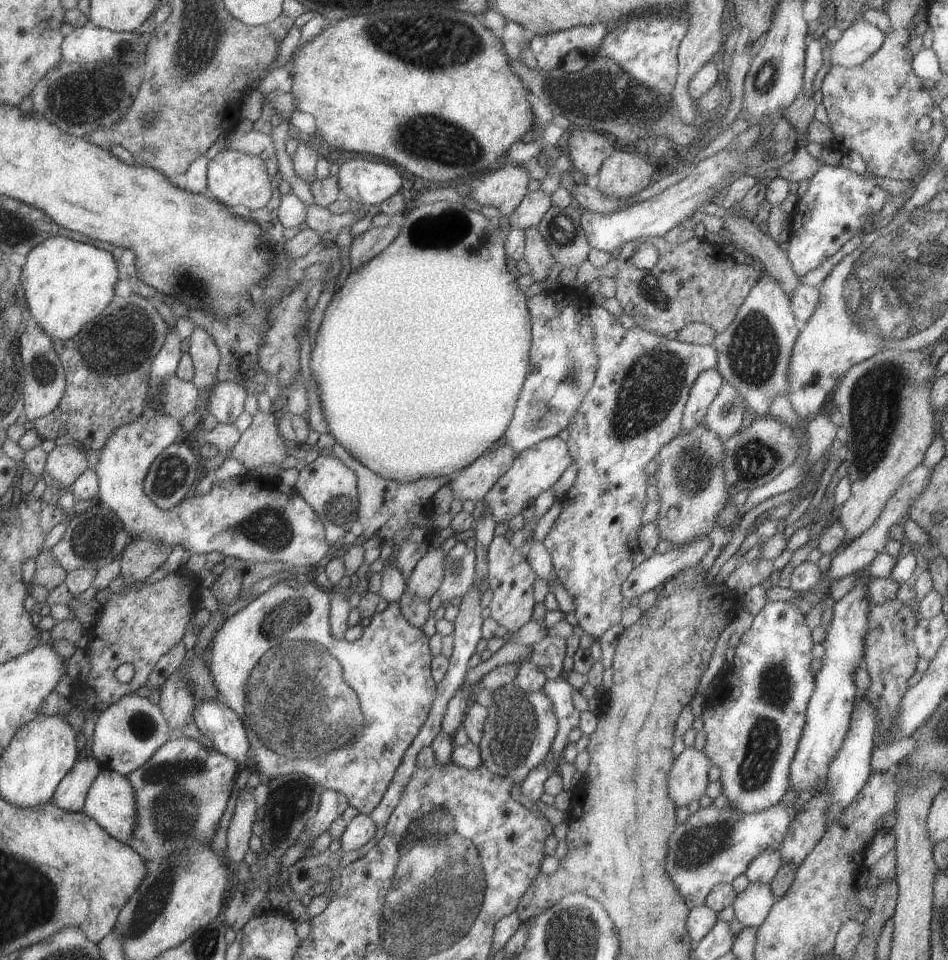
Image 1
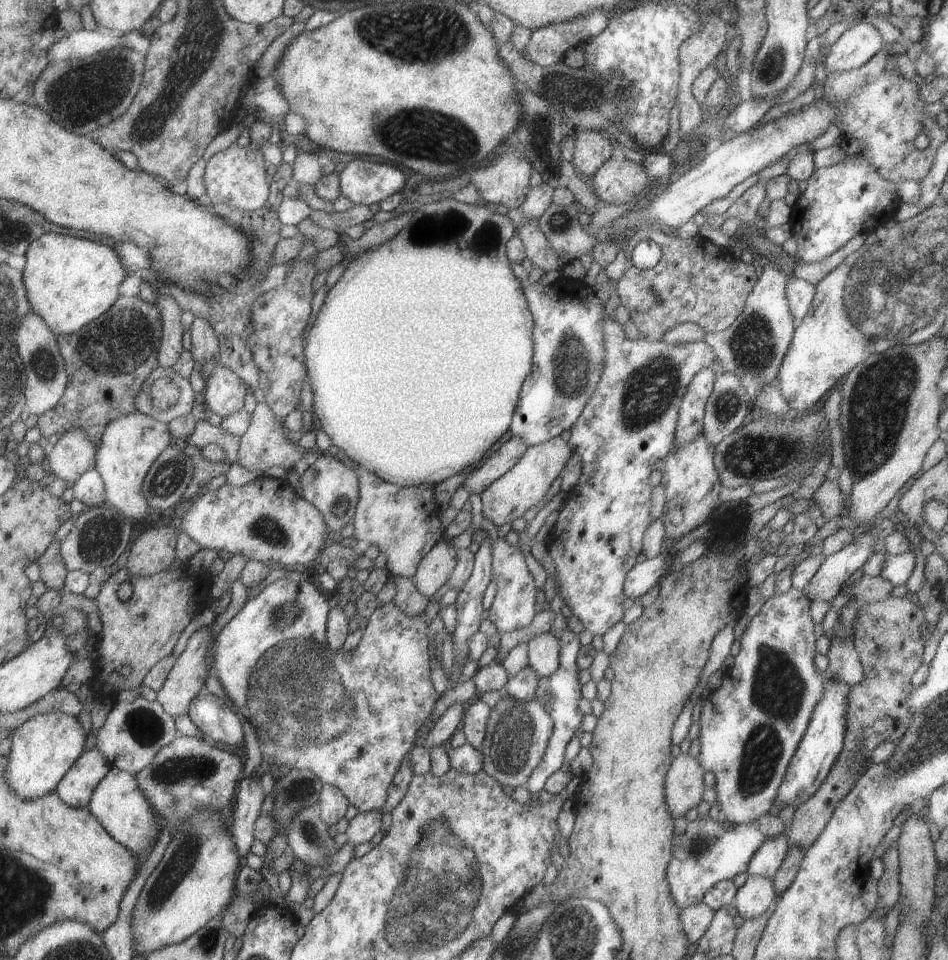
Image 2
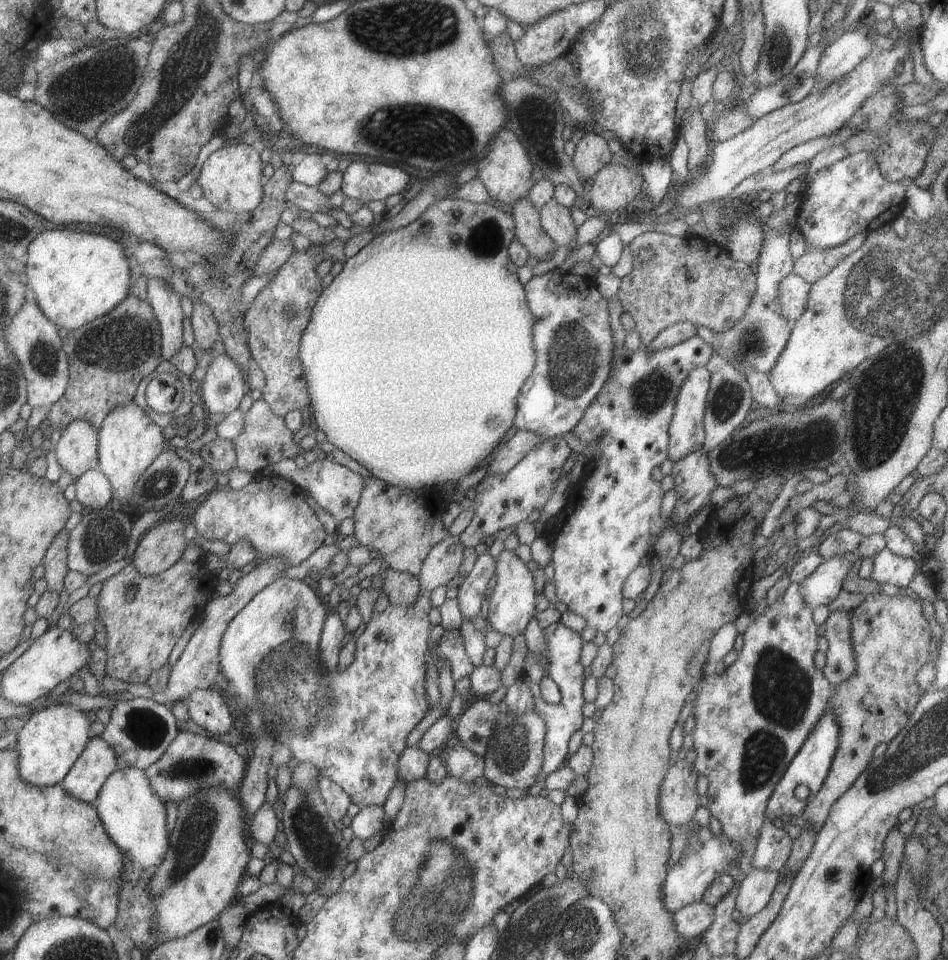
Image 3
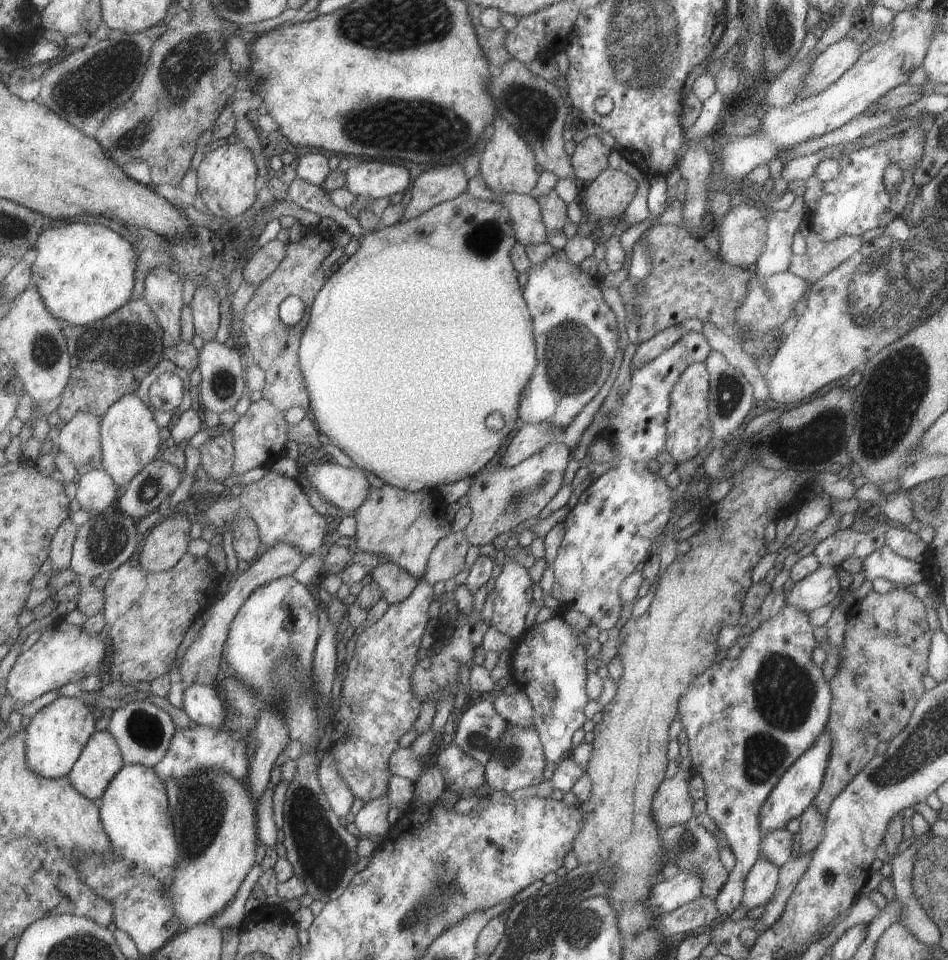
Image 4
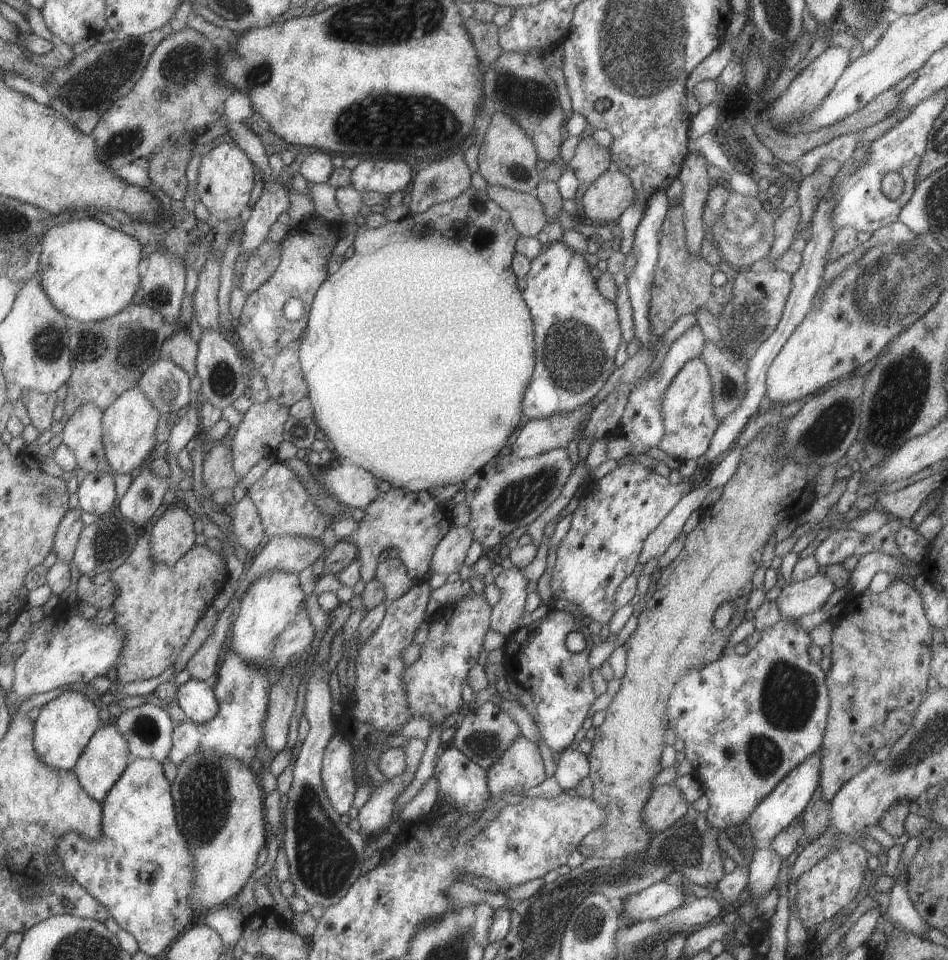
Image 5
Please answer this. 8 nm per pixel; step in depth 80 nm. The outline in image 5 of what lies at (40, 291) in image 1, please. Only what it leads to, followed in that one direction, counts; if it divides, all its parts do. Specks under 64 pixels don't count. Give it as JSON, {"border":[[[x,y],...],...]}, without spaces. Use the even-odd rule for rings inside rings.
{"border":[[[88,216],[53,226],[40,242],[40,283],[51,304],[61,314],[81,322],[102,321],[131,303],[140,284],[137,266],[143,256],[143,246],[134,236]]]}

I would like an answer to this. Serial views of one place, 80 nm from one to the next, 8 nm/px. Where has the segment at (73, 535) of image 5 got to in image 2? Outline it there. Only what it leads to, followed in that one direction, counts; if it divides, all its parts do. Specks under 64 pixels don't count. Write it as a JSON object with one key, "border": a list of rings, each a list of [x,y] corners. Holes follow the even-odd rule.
{"border":[[[53,539],[36,563],[40,568],[39,579],[43,581],[47,589],[56,591],[64,589],[64,578],[68,570],[60,557],[60,541]]]}

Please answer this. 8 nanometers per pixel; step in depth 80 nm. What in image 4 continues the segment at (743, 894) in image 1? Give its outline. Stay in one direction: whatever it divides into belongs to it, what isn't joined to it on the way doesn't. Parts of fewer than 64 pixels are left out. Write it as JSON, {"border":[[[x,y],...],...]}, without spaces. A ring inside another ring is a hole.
{"border":[[[757,857],[744,880],[740,906],[749,910],[765,904],[773,894],[778,881],[778,866],[765,857]]]}

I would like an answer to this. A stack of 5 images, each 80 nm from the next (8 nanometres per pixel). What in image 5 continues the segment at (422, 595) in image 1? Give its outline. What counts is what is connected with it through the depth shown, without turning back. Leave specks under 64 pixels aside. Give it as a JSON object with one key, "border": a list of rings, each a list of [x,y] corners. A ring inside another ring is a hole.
{"border":[[[452,524],[439,540],[430,560],[431,573],[449,574],[464,564],[469,545],[473,542],[466,526]]]}

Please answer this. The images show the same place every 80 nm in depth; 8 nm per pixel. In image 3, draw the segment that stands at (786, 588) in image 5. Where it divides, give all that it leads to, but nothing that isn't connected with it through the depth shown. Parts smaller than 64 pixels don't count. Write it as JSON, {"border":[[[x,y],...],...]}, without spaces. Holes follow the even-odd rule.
{"border":[[[849,554],[822,561],[798,584],[800,599],[811,608],[829,604],[839,594],[843,575],[849,570],[853,560],[854,556]]]}

